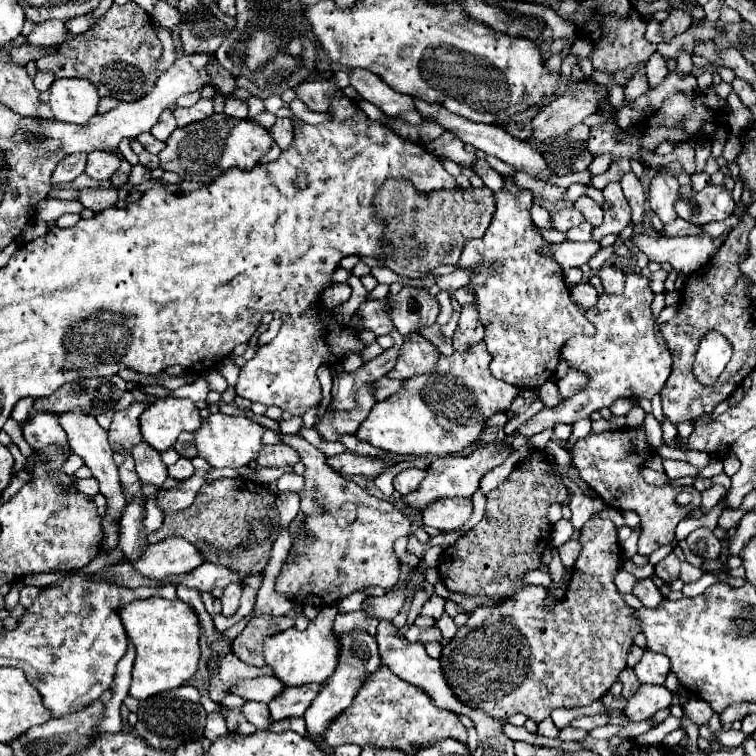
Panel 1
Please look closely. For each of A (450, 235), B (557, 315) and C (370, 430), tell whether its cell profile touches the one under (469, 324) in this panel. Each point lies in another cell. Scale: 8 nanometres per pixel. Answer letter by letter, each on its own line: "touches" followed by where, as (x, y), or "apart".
A: apart
B: touches (480, 321)
C: touches (469, 348)

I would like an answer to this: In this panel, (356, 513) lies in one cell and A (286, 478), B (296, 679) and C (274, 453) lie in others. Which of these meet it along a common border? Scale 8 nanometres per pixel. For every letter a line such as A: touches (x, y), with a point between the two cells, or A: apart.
A: touches (303, 484)
B: touches (326, 605)
C: touches (293, 449)

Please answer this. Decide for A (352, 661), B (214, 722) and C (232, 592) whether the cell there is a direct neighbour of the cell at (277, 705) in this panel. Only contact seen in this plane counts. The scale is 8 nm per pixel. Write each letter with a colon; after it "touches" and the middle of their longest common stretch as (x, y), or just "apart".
A: touches (313, 700)
B: apart
C: apart

